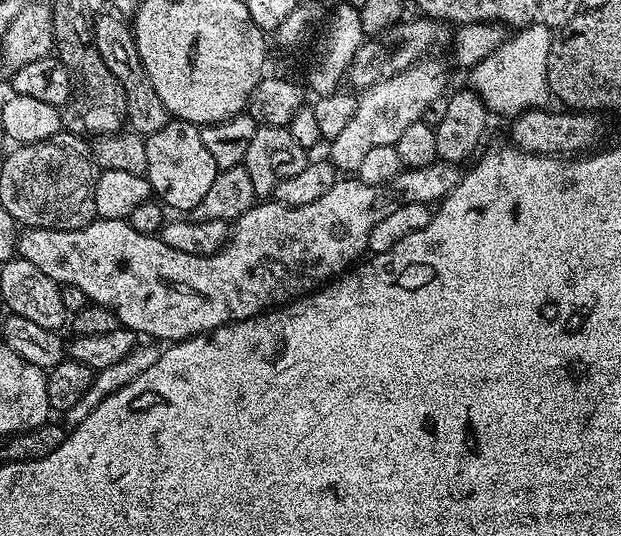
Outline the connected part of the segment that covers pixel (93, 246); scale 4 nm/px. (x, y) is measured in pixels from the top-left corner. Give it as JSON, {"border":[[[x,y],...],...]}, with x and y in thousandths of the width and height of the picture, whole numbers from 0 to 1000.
{"border":[[[702,304],[676,315],[651,313],[625,345],[546,334],[536,349],[530,349],[525,364],[517,364],[517,371],[485,386],[451,382],[441,371],[430,371],[425,382],[412,379],[401,394],[377,407],[366,455],[343,476],[319,479],[298,476],[298,468],[279,468],[279,461],[266,461],[253,438],[227,438],[227,431],[214,431],[214,424],[208,424],[205,410],[188,409],[155,409],[118,431],[39,425],[29,437],[27,472],[71,513],[79,513],[79,521],[95,534],[116,532],[137,543],[142,563],[182,580],[196,612],[219,625],[232,621],[237,627],[232,631],[256,640],[301,636],[320,621],[337,621],[359,606],[370,606],[374,599],[419,590],[506,547],[517,528],[531,526],[564,504],[593,470],[594,431],[601,431],[601,424],[607,424],[626,394],[639,394],[639,386],[652,379],[705,379],[738,349],[741,328],[734,310]]]}

